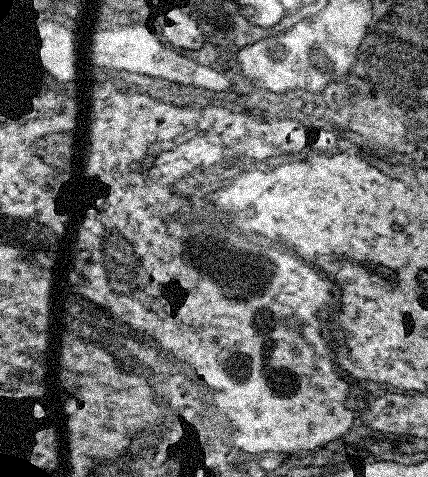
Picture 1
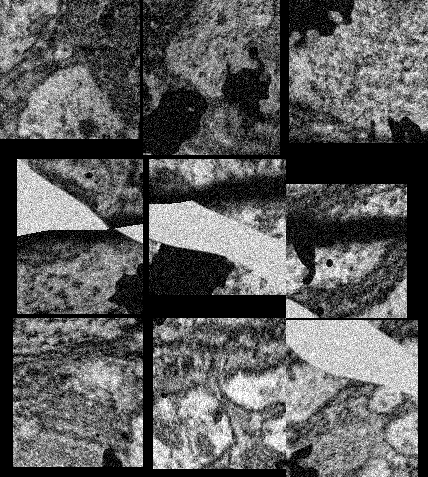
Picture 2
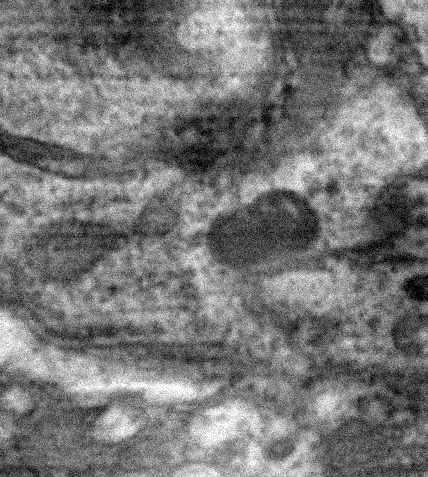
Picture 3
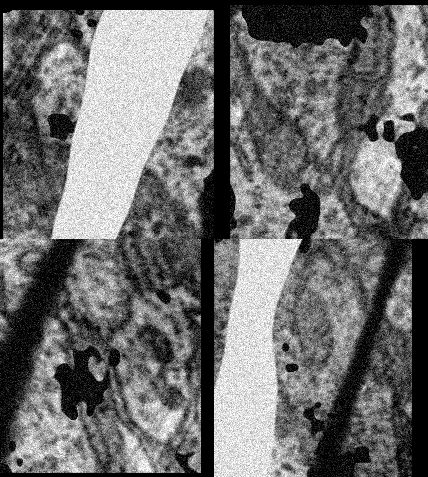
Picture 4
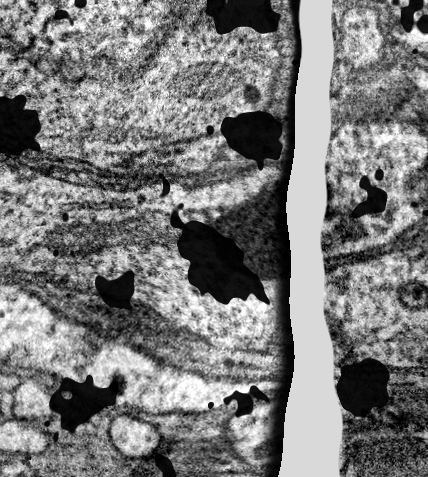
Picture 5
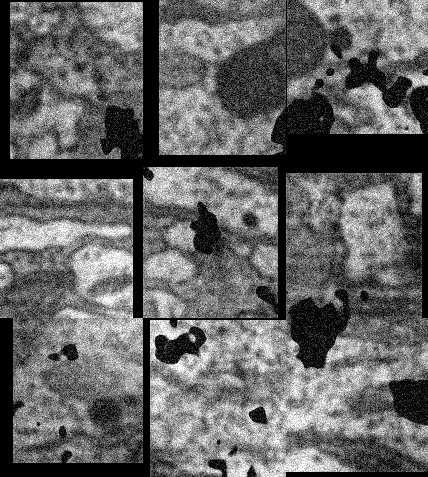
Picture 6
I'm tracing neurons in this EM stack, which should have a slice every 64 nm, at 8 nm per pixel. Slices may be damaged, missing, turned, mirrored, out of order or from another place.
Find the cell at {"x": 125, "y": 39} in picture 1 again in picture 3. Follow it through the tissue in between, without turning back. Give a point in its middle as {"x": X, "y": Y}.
{"x": 4, "y": 338}

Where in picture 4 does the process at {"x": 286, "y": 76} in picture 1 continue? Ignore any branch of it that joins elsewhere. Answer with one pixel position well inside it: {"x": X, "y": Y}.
{"x": 151, "y": 362}

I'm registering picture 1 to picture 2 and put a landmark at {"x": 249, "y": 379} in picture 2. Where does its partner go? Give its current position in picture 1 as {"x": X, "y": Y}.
{"x": 205, "y": 89}

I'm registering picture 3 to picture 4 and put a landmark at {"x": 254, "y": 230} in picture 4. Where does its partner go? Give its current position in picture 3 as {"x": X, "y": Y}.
{"x": 8, "y": 196}

